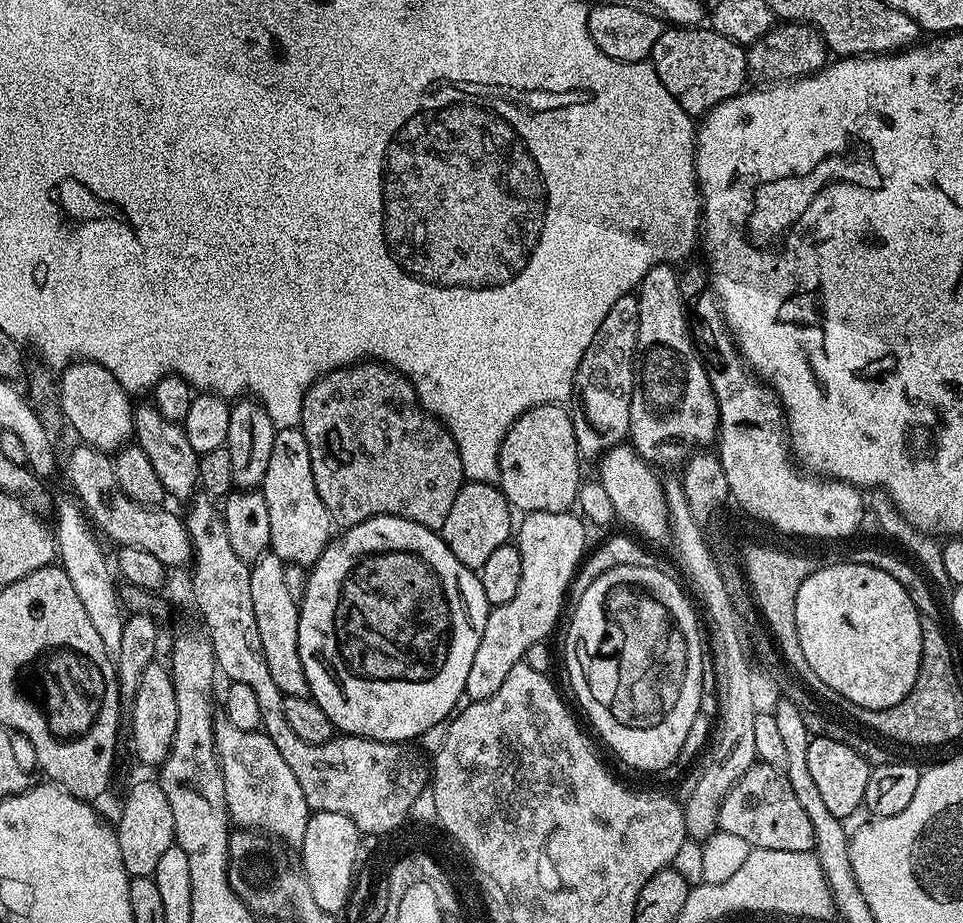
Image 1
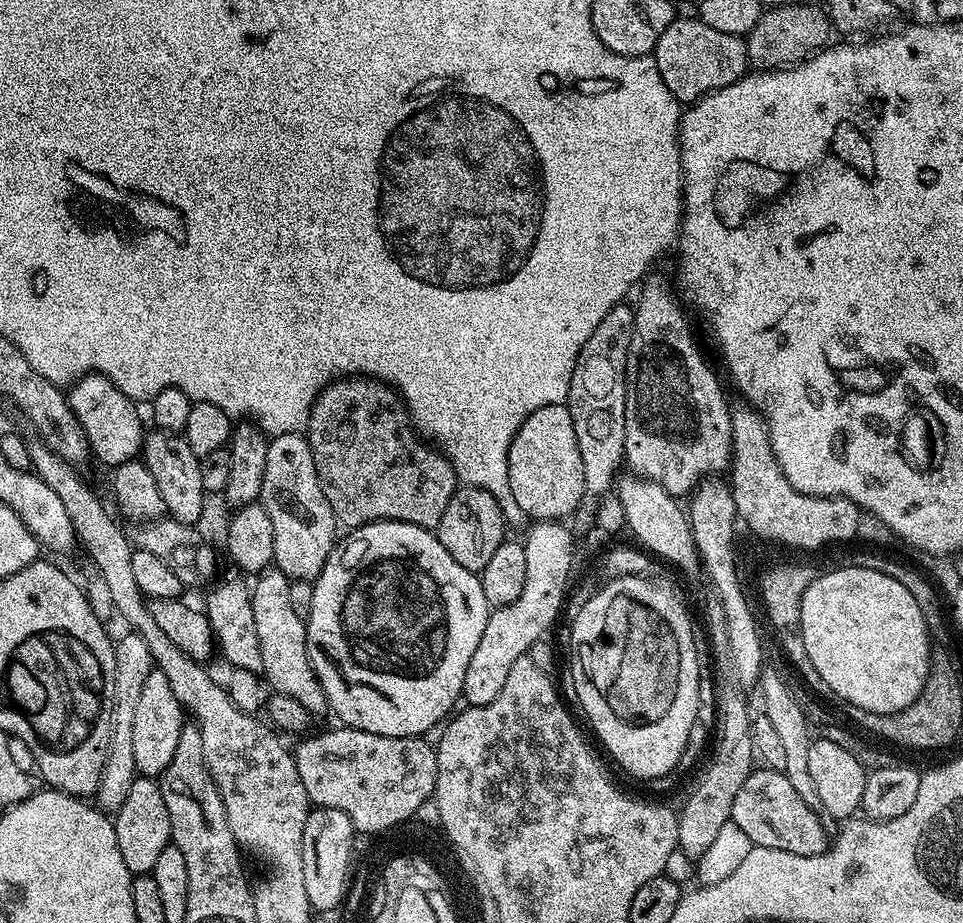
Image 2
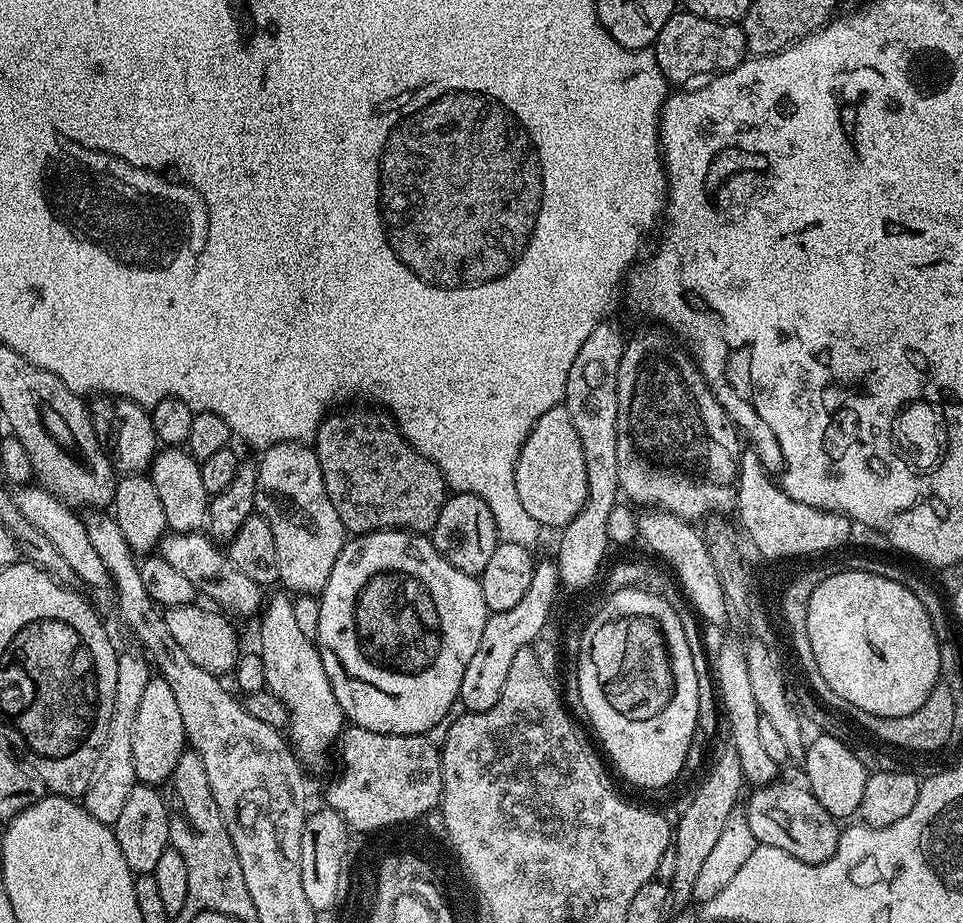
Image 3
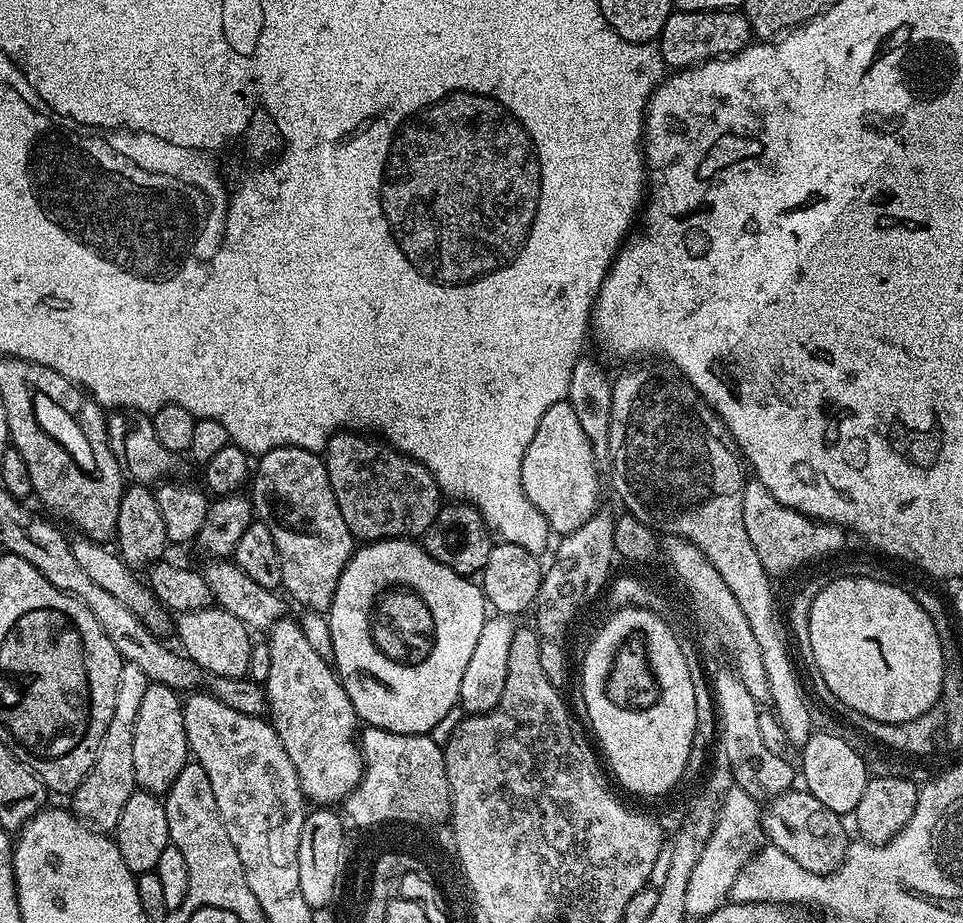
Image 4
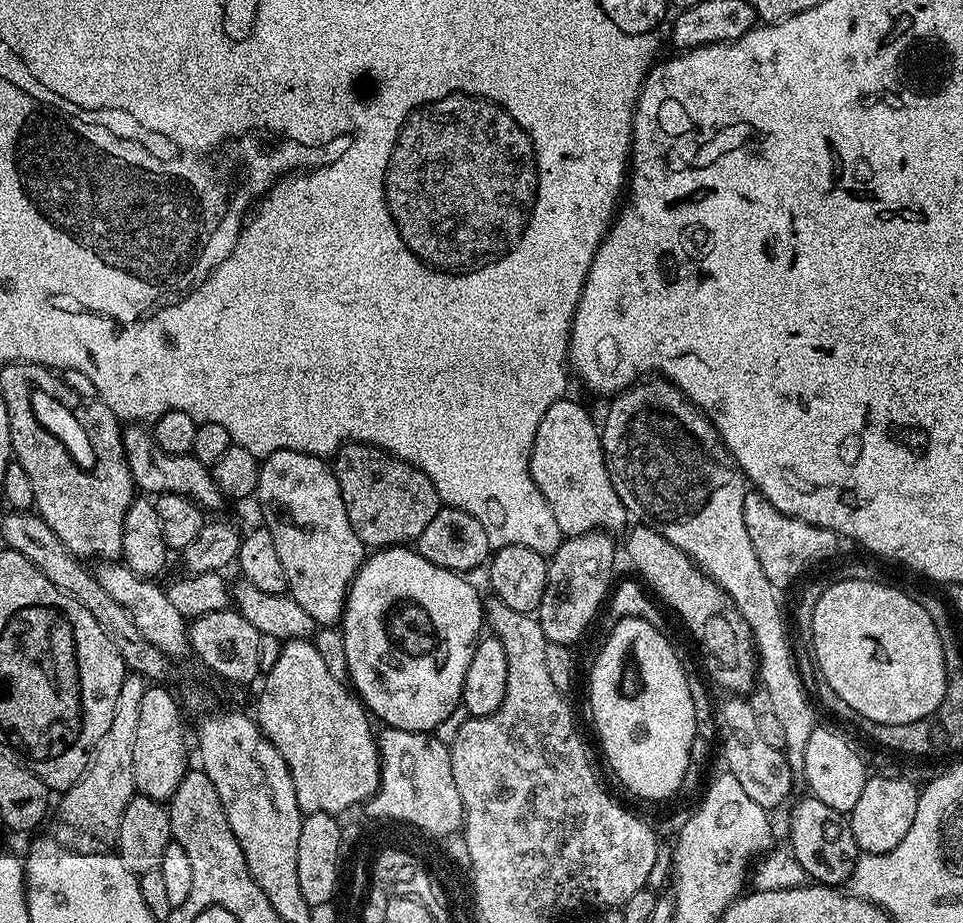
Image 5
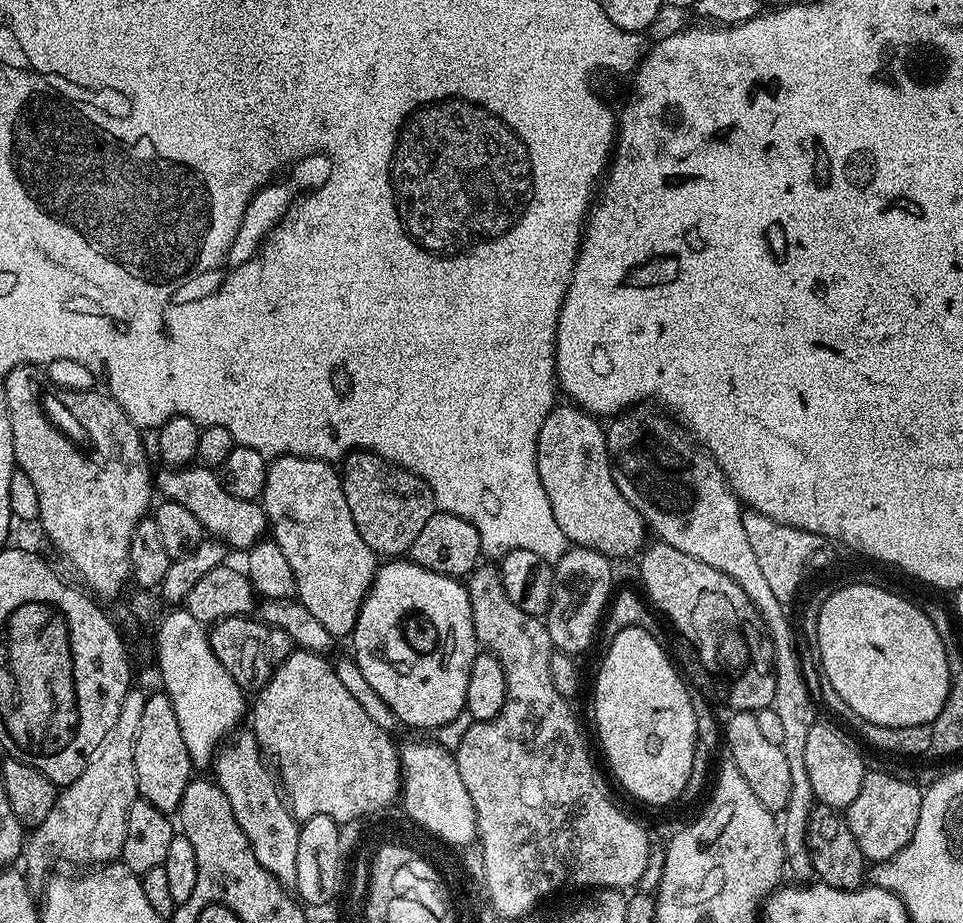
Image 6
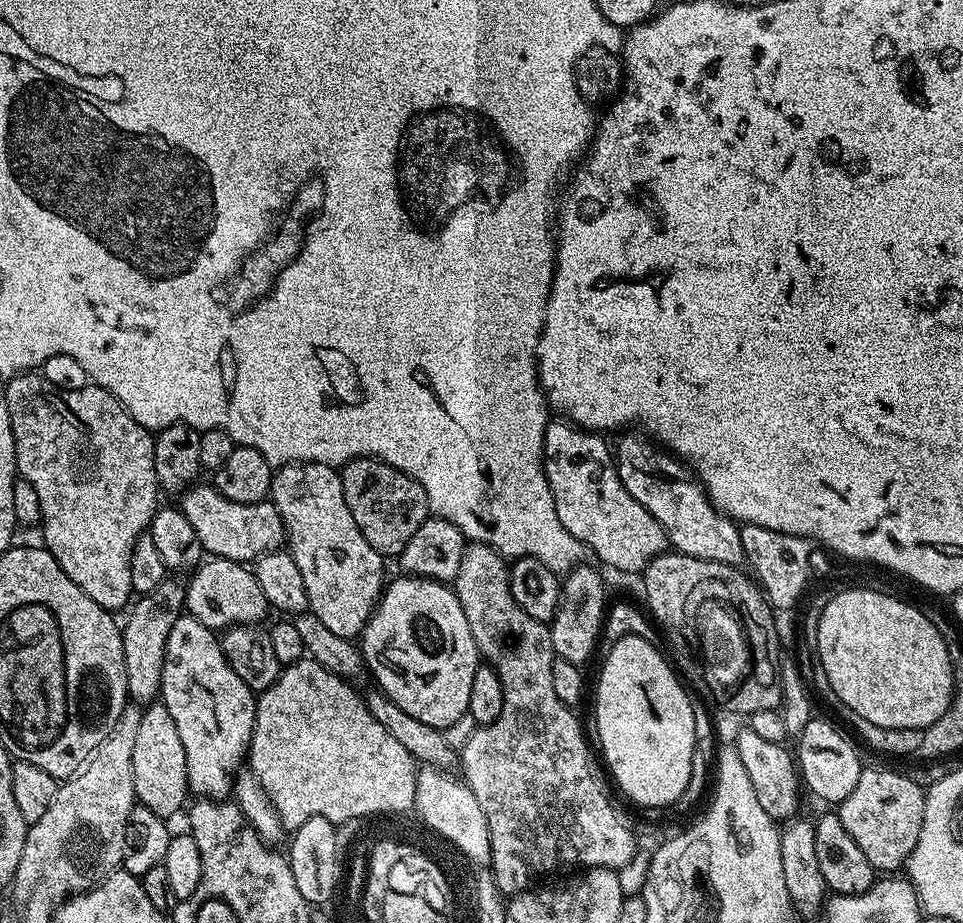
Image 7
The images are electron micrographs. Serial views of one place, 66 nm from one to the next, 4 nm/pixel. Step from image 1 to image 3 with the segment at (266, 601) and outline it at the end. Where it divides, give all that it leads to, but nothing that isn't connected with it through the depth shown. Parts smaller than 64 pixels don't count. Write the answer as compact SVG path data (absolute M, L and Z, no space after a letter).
M287 595L284 596L276 596L273 600L271 597L258 616L258 651L264 667L264 682L268 691L282 698L286 706L286 732L297 757L305 765L320 764L331 748L333 751L340 733L346 727L346 717L342 706L338 706L338 698L334 698L330 678L326 678L326 670L322 666L322 658L314 640L303 635L297 627L292 600Z

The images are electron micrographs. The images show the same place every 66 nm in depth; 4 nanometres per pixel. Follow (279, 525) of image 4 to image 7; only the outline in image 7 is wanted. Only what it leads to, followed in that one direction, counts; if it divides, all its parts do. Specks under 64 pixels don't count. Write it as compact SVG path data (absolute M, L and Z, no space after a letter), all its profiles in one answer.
M286 464L277 467L272 474L270 502L284 523L287 551L292 553L294 562L298 562L298 570L302 572L309 611L338 637L357 639L386 587L386 560L377 554L370 542L366 542L366 538L362 538L358 522L354 522L354 514L350 514L350 506L346 506L339 471L330 464Z

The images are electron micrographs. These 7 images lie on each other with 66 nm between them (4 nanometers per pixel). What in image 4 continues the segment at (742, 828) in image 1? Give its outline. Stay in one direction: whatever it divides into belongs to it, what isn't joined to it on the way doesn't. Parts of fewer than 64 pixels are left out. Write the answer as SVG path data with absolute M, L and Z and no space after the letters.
M789 790L767 801L762 812L764 835L778 850L786 850L802 870L819 876L831 876L841 866L848 853L850 837L844 829L845 821L834 810L826 810L814 794L806 790Z

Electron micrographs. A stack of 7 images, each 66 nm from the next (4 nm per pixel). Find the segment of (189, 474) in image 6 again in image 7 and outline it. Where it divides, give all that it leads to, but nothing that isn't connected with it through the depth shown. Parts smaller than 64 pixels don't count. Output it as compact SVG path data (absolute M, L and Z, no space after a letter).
M197 482L179 497L178 506L186 514L190 526L194 526L194 530L198 534L198 542L202 542L205 553L212 558L252 562L257 556L264 555L265 552L277 551L286 540L282 518L276 513L276 507L268 500L257 504L230 502L230 498L223 496L211 483Z

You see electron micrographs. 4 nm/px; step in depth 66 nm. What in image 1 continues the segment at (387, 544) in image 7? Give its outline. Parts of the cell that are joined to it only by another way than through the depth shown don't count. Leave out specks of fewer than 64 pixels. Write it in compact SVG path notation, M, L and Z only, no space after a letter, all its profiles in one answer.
M361 362L319 376L310 386L310 390L306 390L306 398L302 402L302 418L299 429L304 433L306 442L310 446L310 462L318 498L322 498L322 506L326 506L333 525L344 530L352 528L355 524L366 522L375 516L397 516L403 520L413 520L418 526L426 526L431 532L439 532L450 515L450 506L454 506L454 498L458 498L458 490L466 482L462 470L462 458L458 454L458 446L454 442L452 433L436 417L429 416L420 407L420 401L416 398L416 391L412 383L402 373L395 372L387 364Z

